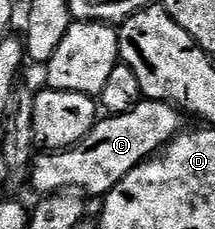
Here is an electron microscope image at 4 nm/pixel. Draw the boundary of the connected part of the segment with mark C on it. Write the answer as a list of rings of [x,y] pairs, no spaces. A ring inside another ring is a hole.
[[[141,99],[125,113],[101,116],[94,128],[72,148],[41,152],[30,166],[32,185],[40,195],[61,191],[107,195],[122,178],[134,171],[134,167],[159,154],[181,132],[180,117],[181,110],[176,106],[147,99]]]

